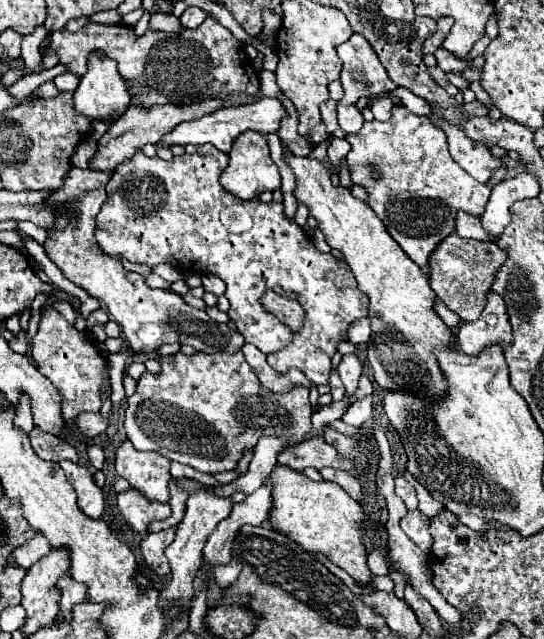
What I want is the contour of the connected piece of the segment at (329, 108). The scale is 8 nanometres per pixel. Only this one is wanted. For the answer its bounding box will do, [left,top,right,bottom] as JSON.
[321,99,339,133]

